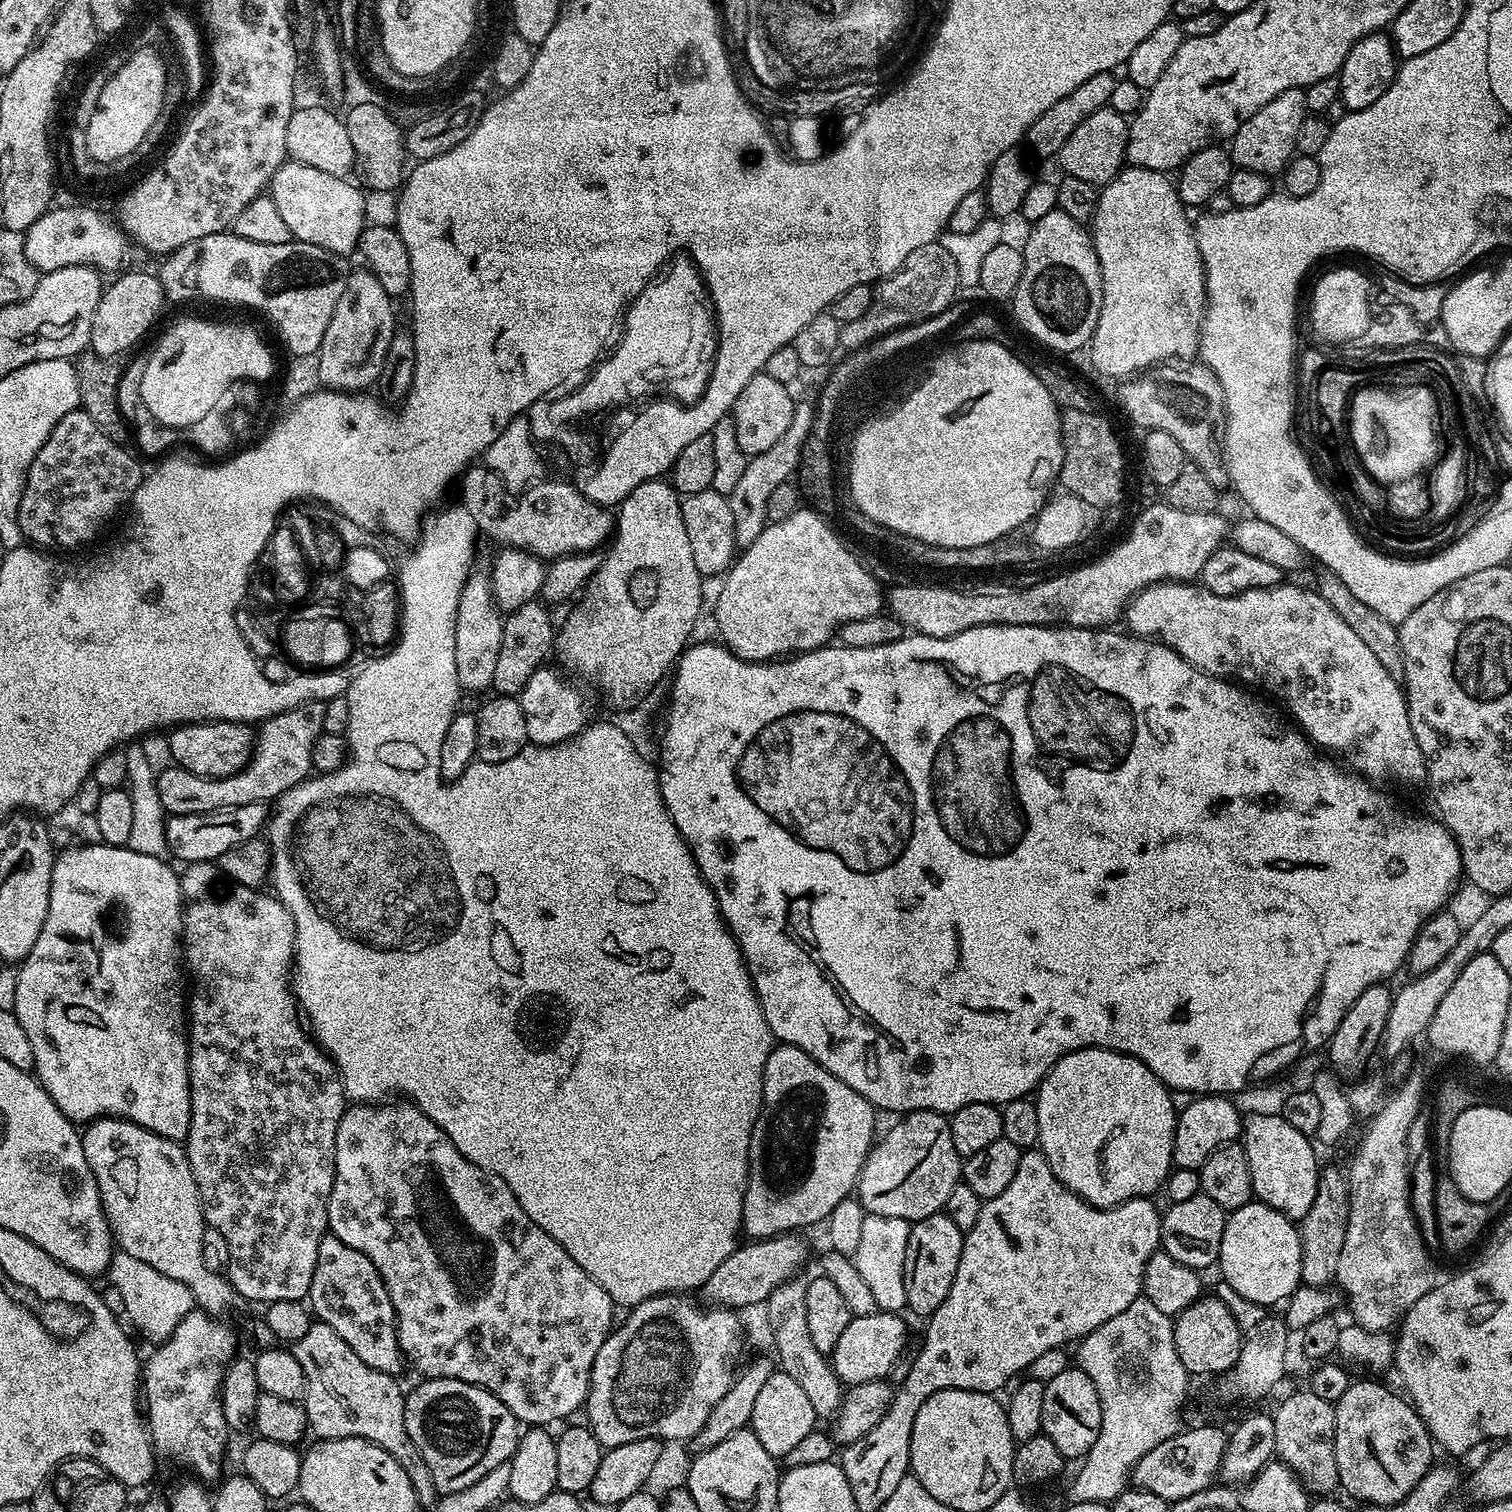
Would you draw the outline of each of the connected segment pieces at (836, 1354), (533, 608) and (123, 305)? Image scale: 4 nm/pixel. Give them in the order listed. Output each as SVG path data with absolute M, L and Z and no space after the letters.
M879 1310L869 1316L852 1317L830 1354L830 1363L841 1385L851 1386L871 1380L883 1380L889 1375L901 1359L900 1351L904 1348L904 1318L895 1312Z
M534 599L503 617L502 640L491 685L499 695L519 697L526 682L530 682L530 674L541 668L547 656L553 655L557 629L554 624L552 628L552 616L548 611L547 603Z
M124 270L115 277L116 280L111 285L105 287L103 294L98 302L98 310L94 310L94 326L90 326L90 348L97 356L105 358L120 358L123 352L131 353L136 343L147 334L152 328L152 323L160 316L160 307L166 304L164 291L159 279L148 272L128 272Z

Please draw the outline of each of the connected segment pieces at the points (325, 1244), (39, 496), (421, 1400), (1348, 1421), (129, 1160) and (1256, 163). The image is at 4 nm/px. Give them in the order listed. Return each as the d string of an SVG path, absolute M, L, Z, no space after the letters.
M325 1234L318 1242L318 1260L314 1262L314 1278L306 1300L313 1317L330 1326L366 1366L394 1377L401 1375L406 1361L396 1337L396 1311L374 1262L366 1254L346 1246L334 1235Z
M77 410L66 414L66 418L62 418L62 422L58 422L58 426L54 426L54 430L50 434L50 438L46 438L46 446L42 446L42 450L38 450L38 458L34 458L34 462L28 471L26 478L26 490L22 490L22 502L18 506L18 522L20 529L24 535L25 541L31 542L33 545L39 546L44 550L64 550L60 548L80 548L83 544L88 544L100 531L104 528L104 523L119 510L120 507L127 505L135 496L142 472L140 473L140 464L127 452L124 444L116 444L110 438L106 438L106 434L102 434L102 430L98 430L98 426L94 426L94 418L90 418L90 414L86 414L82 410Z
M454 1378L421 1381L404 1397L406 1434L418 1446L418 1454L426 1458L441 1493L466 1490L478 1478L486 1478L494 1466L511 1461L522 1432L516 1415L493 1392Z
M1360 1380L1349 1383L1346 1394L1335 1402L1336 1441L1334 1454L1337 1458L1339 1487L1345 1488L1356 1500L1370 1504L1403 1504L1408 1495L1422 1482L1424 1475L1434 1467L1432 1448L1434 1441L1428 1427L1416 1413L1415 1408L1399 1391L1391 1392L1376 1380Z
M106 1116L91 1121L85 1128L88 1129L83 1129L80 1138L82 1150L98 1182L100 1204L112 1228L115 1247L146 1262L146 1266L154 1266L158 1274L166 1274L166 1278L174 1278L185 1284L192 1292L197 1309L209 1316L227 1317L227 1312L235 1310L238 1297L227 1275L223 1271L215 1272L204 1257L204 1208L200 1205L198 1186L190 1170L187 1151L177 1141L162 1138L134 1122L121 1120L119 1116Z
M1303 88L1286 90L1274 98L1274 102L1266 102L1258 114L1254 114L1238 131L1230 137L1230 155L1236 168L1254 170L1258 174L1272 178L1283 173L1285 166L1293 156L1297 155L1296 143L1298 132L1305 117L1309 115Z

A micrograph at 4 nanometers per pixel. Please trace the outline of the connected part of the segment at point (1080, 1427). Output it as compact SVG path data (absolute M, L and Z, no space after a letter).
M1069 1366L1052 1377L1047 1377L1042 1394L1042 1426L1041 1433L1058 1446L1058 1450L1066 1458L1083 1458L1087 1456L1090 1446L1098 1439L1098 1430L1102 1430L1102 1406L1098 1398L1098 1390L1094 1382L1081 1368Z

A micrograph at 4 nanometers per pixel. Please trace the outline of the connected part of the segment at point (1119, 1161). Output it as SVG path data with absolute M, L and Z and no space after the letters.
M1083 1048L1077 1052L1071 1052L1045 1074L1044 1081L1034 1093L1034 1099L1038 1110L1039 1151L1044 1153L1046 1162L1050 1162L1050 1170L1054 1170L1059 1180L1074 1194L1081 1196L1087 1204L1093 1204L1095 1208L1113 1208L1119 1204L1125 1204L1128 1200L1151 1197L1153 1195L1151 1192L1159 1193L1163 1189L1164 1181L1168 1179L1168 1173L1174 1167L1172 1147L1178 1109L1172 1105L1172 1092L1165 1088L1164 1083L1142 1062L1138 1062L1127 1052L1111 1052L1109 1048Z

